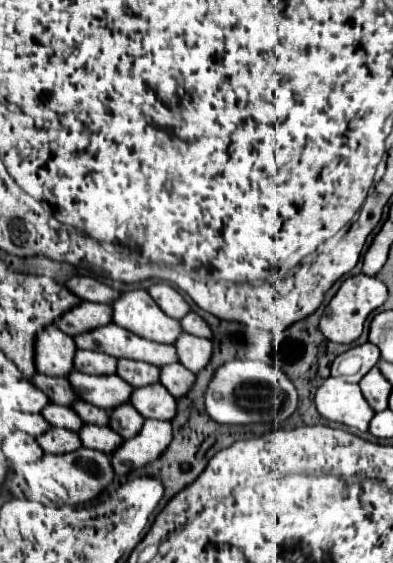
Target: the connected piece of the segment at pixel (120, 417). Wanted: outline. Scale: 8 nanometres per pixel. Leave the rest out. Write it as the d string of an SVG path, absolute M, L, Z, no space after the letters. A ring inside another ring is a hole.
M122 403L116 409L112 409L110 413L110 427L122 435L124 439L130 439L136 435L136 431L142 427L144 417L138 415L138 411L134 411L134 407L130 403Z

